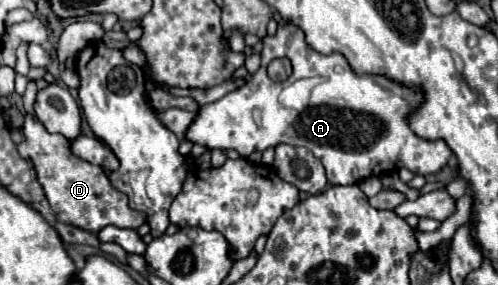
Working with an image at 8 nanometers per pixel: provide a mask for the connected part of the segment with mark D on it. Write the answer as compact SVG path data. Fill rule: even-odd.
M32 114L24 116L22 134L24 142L18 144L18 152L22 158L30 158L34 162L38 182L42 184L58 222L72 224L94 234L108 224L118 228L138 228L146 222L146 214L140 214L128 206L128 196L110 184L100 166L80 160L70 152L70 142L64 136L46 132L46 128Z

